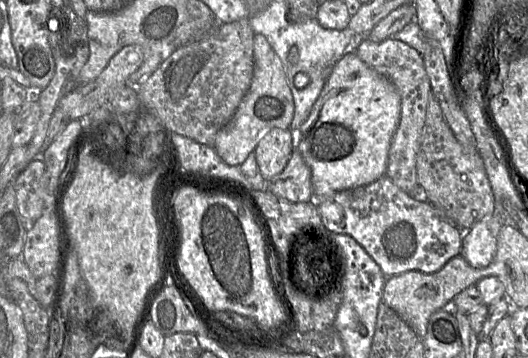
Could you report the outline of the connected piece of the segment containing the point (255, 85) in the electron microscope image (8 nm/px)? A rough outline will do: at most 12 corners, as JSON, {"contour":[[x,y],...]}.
{"contour":[[255,33],[250,87],[213,146],[240,166],[264,135],[289,129],[281,59]]}

